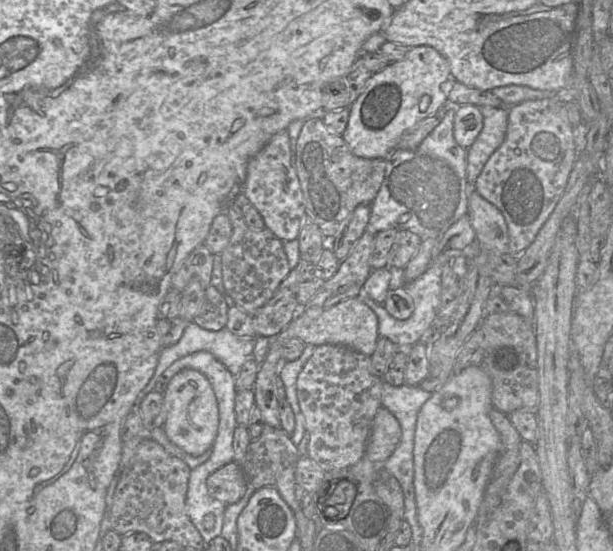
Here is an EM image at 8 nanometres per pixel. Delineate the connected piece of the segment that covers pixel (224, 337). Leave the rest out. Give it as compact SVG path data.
M189 323L184 330L184 333L180 340L169 347L162 347L153 376L159 377L162 373L176 360L187 356L189 354L206 351L211 353L219 362L221 362L225 368L234 376L236 376L246 361L246 359L252 357L254 349L254 337L241 337L231 333L226 328L218 331L209 331L201 328L195 323Z

